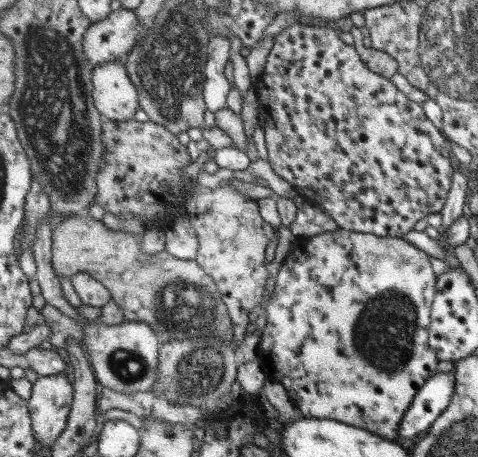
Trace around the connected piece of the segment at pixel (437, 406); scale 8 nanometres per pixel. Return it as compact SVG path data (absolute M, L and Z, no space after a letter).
M455 369L431 375L417 392L417 397L409 407L400 426L397 438L413 439L415 435L428 432L433 421L448 407L455 388Z

